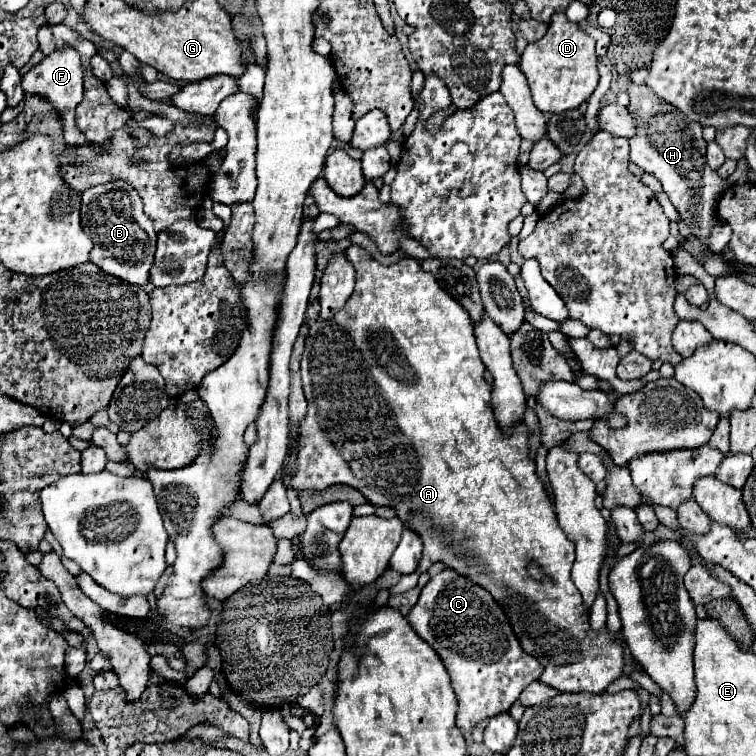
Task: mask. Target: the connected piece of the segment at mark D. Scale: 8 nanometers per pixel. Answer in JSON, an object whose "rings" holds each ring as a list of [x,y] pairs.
{"rings":[[[554,13],[546,35],[540,41],[528,43],[520,59],[520,71],[528,77],[532,97],[542,113],[564,113],[580,107],[598,85],[596,41],[584,33],[578,23],[568,21],[564,13]]]}

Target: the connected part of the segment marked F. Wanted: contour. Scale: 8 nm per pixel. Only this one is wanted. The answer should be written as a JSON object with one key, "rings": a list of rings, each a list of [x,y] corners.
{"rings":[[[70,47],[56,49],[50,57],[46,57],[40,65],[36,65],[32,71],[28,71],[22,77],[22,89],[32,95],[42,95],[46,101],[50,101],[50,105],[56,109],[56,113],[62,121],[66,145],[84,145],[86,143],[86,137],[82,137],[82,133],[74,125],[74,109],[80,105],[80,101],[84,97],[82,65],[80,65],[80,57],[74,49],[70,49]]]}

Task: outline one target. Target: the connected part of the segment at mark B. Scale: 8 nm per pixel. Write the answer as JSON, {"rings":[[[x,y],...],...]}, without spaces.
{"rings":[[[124,181],[92,187],[82,193],[80,217],[86,235],[94,241],[90,261],[108,275],[114,275],[130,285],[144,287],[150,279],[150,269],[154,263],[156,233],[150,219],[142,211],[140,195]]]}

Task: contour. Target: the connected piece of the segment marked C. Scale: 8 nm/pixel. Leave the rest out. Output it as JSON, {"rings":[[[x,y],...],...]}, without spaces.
{"rings":[[[444,569],[428,581],[428,585],[420,593],[418,603],[408,613],[408,623],[440,655],[450,675],[452,689],[458,697],[456,725],[460,729],[474,729],[476,721],[508,711],[512,703],[520,697],[520,693],[542,675],[542,665],[522,651],[502,607],[490,597],[490,593],[486,593],[478,585],[472,585],[470,581],[466,581],[466,577],[458,575],[456,571]]]}

